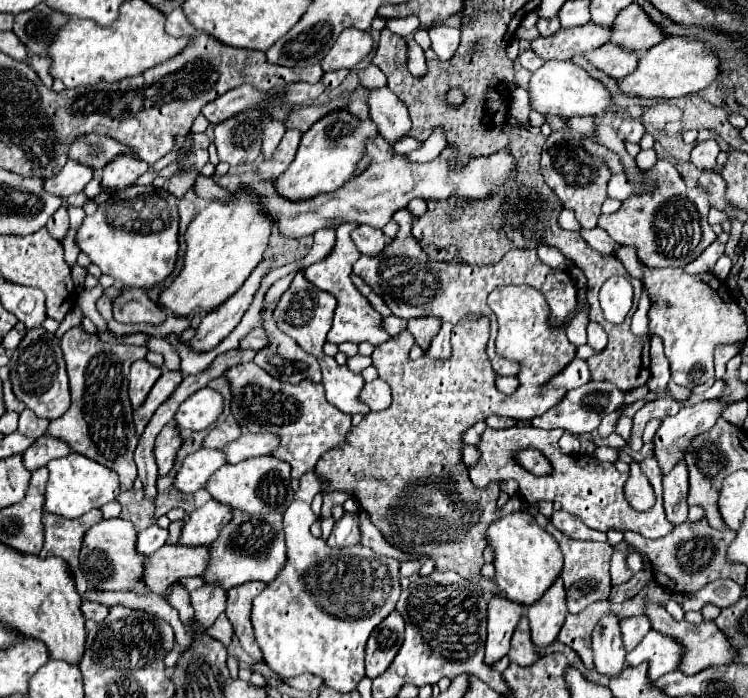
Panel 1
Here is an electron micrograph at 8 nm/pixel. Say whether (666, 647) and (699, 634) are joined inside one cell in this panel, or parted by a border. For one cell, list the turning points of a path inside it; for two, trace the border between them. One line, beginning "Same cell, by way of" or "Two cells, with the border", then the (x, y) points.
Two cells, with the border (652, 630), (672, 637), (685, 648), (677, 670)

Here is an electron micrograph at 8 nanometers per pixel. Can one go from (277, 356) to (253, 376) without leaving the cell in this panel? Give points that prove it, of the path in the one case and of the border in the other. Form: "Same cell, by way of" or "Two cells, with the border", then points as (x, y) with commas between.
Two cells, with the border (253, 361), (261, 369), (267, 371), (269, 375), (284, 382), (292, 384), (299, 384), (304, 380), (309, 380), (314, 384), (321, 382)

